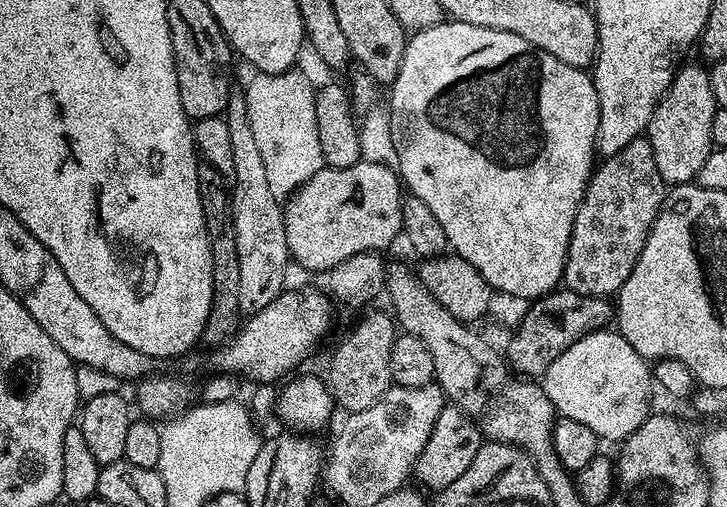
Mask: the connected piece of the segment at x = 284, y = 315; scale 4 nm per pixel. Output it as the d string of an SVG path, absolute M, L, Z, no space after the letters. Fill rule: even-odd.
M307 286L299 291L285 290L274 298L274 302L270 302L270 306L251 313L228 343L209 351L212 353L204 360L209 368L207 371L237 378L245 376L248 380L256 380L257 385L273 385L282 376L287 377L290 374L287 372L302 363L332 328L333 301L323 291L315 292L313 288Z

